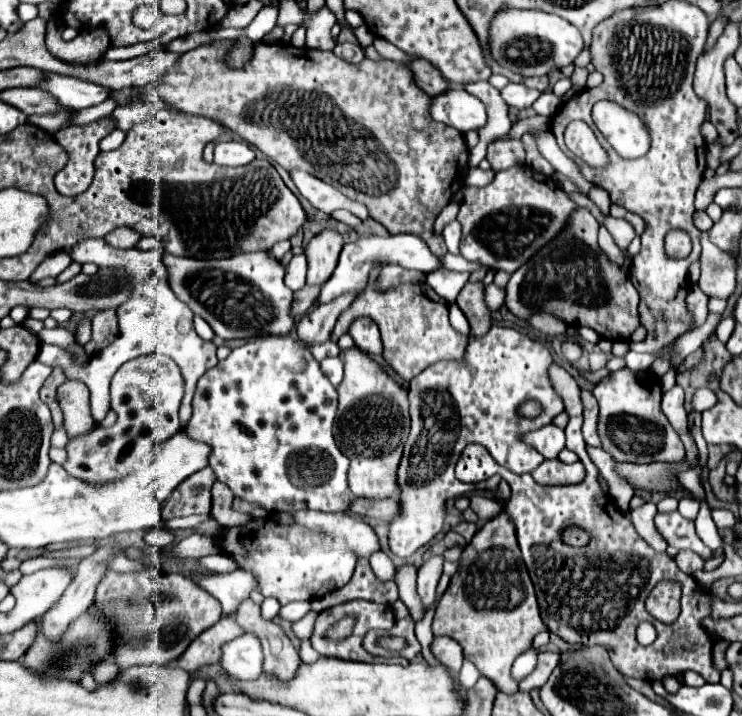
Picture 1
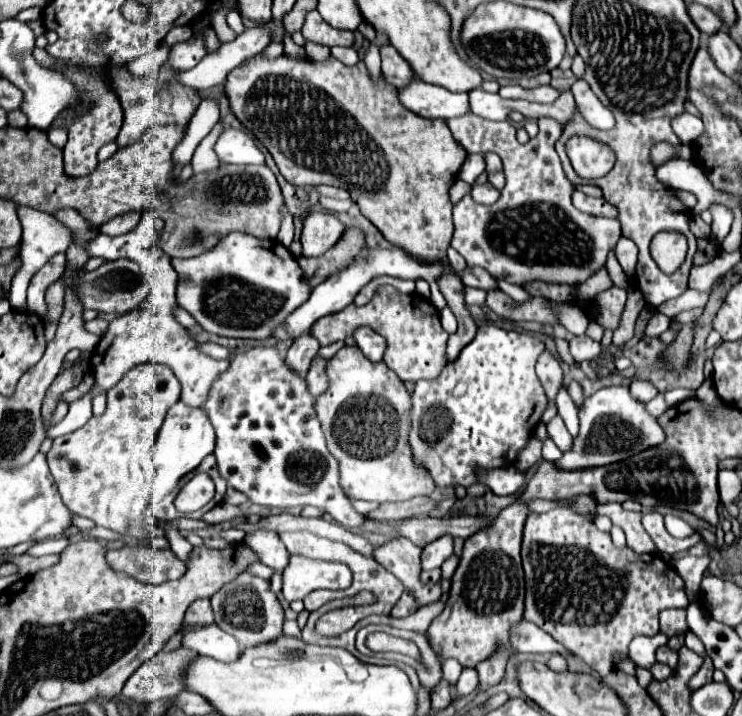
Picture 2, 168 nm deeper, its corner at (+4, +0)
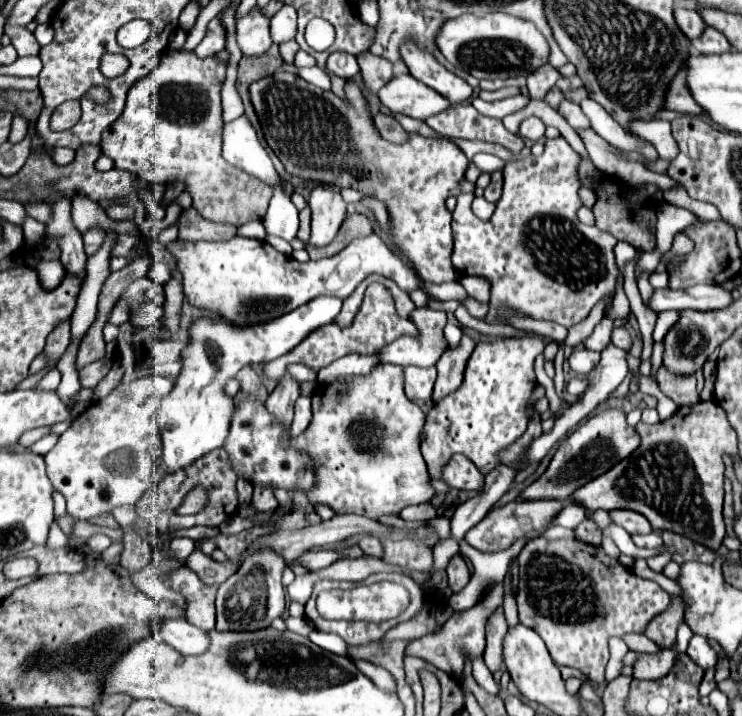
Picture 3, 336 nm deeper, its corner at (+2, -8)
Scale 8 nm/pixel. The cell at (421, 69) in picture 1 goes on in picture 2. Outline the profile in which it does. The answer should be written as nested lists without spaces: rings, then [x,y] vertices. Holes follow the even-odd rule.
[[[390,44],[380,46],[380,58],[382,58],[382,78],[388,84],[406,86],[414,78],[410,64]]]

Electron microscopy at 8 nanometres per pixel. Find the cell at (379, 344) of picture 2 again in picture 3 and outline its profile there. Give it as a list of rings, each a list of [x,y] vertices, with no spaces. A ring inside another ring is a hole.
[[[416,308],[410,314],[412,322],[420,328],[420,338],[402,336],[392,344],[376,352],[382,364],[398,366],[434,366],[444,352],[444,334],[446,312],[436,312],[430,308]]]

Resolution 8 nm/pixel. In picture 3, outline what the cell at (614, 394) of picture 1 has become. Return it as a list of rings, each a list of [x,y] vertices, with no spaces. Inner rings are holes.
[[[606,408],[596,416],[588,418],[586,422],[578,424],[576,430],[572,430],[560,442],[548,470],[522,492],[522,500],[542,500],[542,498],[566,500],[576,488],[608,472],[608,468],[616,466],[618,460],[628,458],[638,446],[640,446],[640,436],[634,426],[628,426],[626,412],[622,408]]]

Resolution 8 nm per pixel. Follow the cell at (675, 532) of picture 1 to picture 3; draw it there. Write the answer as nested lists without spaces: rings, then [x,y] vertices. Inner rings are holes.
[[[652,530],[650,534],[644,534],[644,536],[636,534],[636,536],[632,536],[632,540],[638,548],[658,548],[662,544],[662,536],[658,530]]]

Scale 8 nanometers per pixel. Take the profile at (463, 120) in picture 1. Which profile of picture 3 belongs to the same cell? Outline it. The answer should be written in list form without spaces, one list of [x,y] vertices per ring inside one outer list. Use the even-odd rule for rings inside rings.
[[[410,74],[390,80],[384,88],[380,88],[378,96],[380,102],[392,112],[400,112],[418,120],[426,120],[428,116],[436,116],[452,108],[448,98],[440,96],[436,90],[418,82]]]

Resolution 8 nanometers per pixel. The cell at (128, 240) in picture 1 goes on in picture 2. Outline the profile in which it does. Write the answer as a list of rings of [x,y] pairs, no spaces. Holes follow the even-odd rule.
[[[126,212],[126,214],[114,216],[114,218],[108,220],[106,224],[102,224],[102,226],[100,226],[100,232],[102,232],[102,234],[108,234],[108,236],[126,234],[126,232],[130,232],[138,222],[140,222],[140,212]]]

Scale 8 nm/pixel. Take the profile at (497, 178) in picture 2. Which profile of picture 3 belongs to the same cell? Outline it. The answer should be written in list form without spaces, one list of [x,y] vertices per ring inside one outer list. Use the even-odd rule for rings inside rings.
[[[496,170],[496,172],[492,174],[492,180],[490,180],[488,188],[484,190],[484,198],[486,198],[488,202],[498,202],[500,196],[502,196],[502,172]]]

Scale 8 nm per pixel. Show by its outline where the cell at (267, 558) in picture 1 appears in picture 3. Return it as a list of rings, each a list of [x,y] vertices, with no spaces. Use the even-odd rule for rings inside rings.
[[[302,574],[302,576],[296,576],[294,582],[286,590],[292,602],[306,604],[312,594],[312,586],[314,586],[314,574]]]

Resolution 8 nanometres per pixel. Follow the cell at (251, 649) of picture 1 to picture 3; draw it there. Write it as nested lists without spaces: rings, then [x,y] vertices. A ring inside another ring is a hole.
[[[168,618],[160,626],[156,626],[154,632],[158,632],[166,644],[176,648],[184,656],[206,652],[210,644],[210,632],[192,626],[190,622],[186,622],[186,618]]]

